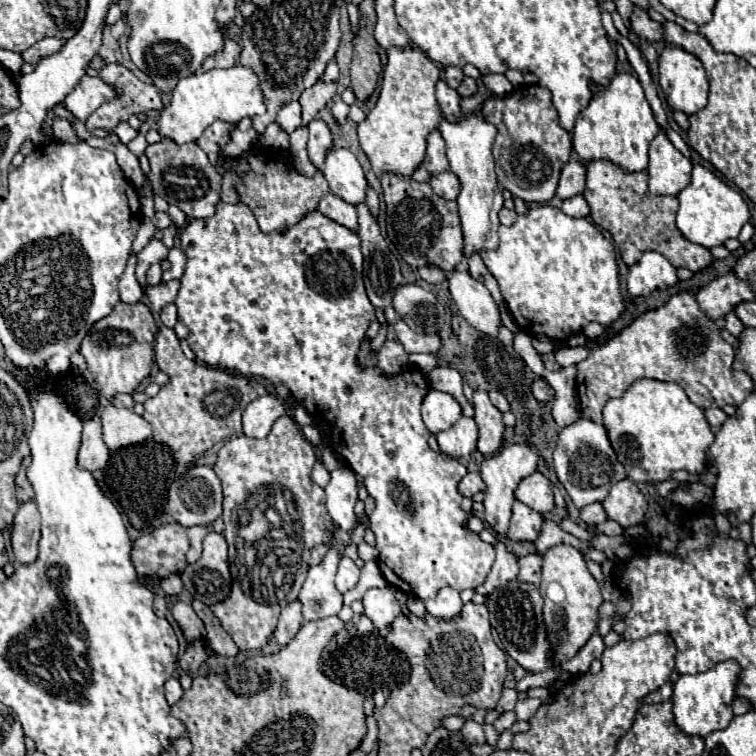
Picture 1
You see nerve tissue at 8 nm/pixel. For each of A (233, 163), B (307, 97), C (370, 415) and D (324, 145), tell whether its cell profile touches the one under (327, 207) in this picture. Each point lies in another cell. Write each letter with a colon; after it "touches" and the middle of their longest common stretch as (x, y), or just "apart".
A: touches (321, 199)
B: apart
C: touches (336, 222)
D: apart

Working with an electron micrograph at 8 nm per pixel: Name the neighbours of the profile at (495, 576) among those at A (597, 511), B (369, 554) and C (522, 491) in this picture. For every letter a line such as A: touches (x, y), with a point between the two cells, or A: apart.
A: apart
B: apart
C: apart

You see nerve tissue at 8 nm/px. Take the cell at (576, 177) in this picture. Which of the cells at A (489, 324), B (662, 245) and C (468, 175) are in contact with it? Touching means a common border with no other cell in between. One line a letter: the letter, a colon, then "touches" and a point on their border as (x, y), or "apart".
A: apart
B: touches (585, 179)
C: apart

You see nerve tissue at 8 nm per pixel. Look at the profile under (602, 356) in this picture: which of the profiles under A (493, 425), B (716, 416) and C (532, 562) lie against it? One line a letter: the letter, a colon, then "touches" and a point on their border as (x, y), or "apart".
A: apart
B: touches (714, 406)
C: apart

